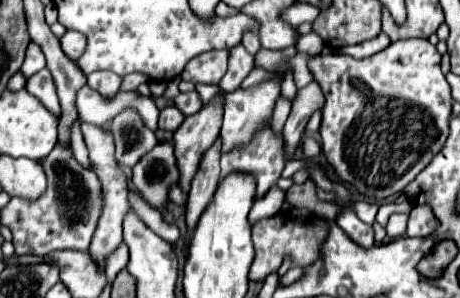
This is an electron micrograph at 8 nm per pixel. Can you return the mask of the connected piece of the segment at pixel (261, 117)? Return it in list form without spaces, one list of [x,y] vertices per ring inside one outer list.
[[[270,79],[264,83],[258,83],[250,89],[238,89],[232,93],[226,93],[226,105],[224,105],[224,123],[222,123],[222,151],[230,151],[238,145],[244,145],[252,139],[254,131],[266,127],[272,119],[272,109],[276,99],[280,97],[280,81]]]

